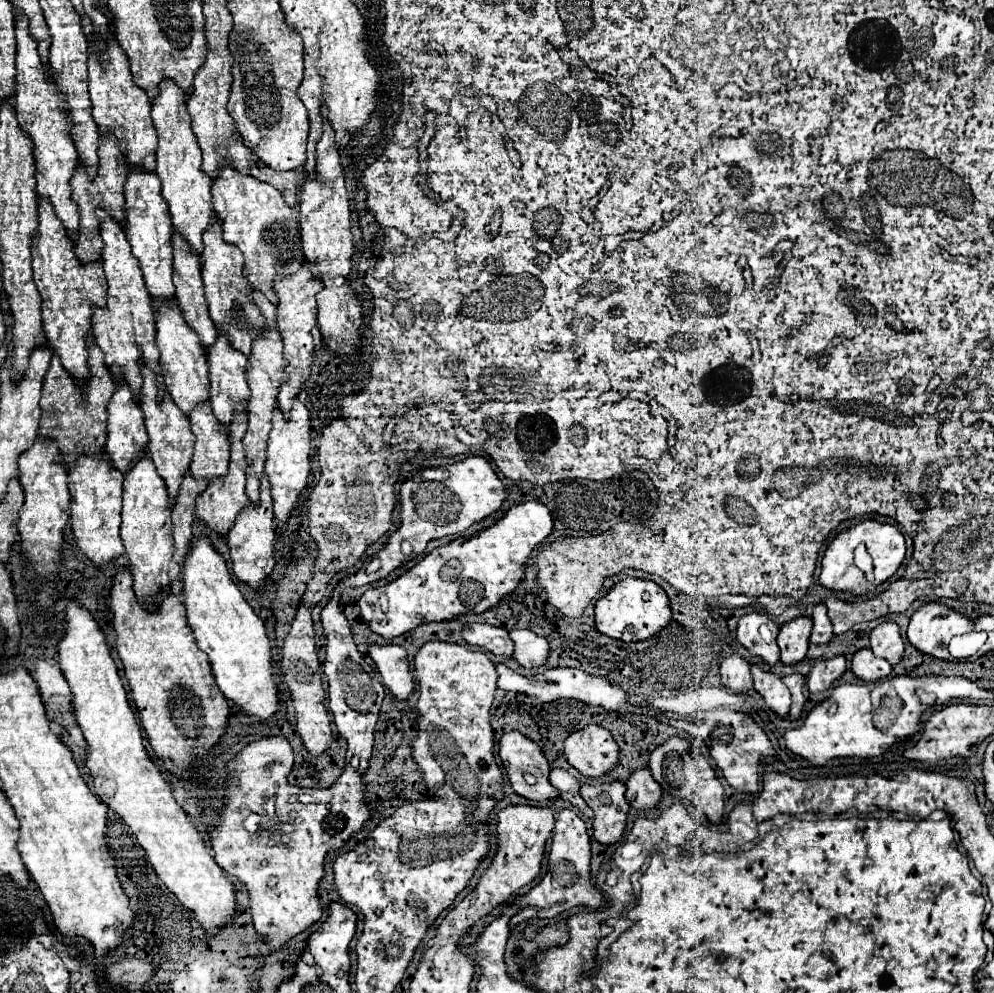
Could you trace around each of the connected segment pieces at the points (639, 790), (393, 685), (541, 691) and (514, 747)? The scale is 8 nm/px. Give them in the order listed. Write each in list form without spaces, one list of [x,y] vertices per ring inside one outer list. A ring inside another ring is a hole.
[[[637,769],[627,781],[627,801],[635,809],[653,809],[661,801],[661,787],[649,769]]]
[[[369,645],[369,657],[377,665],[385,687],[397,697],[407,699],[415,689],[415,679],[407,661],[407,651],[397,645]]]
[[[497,665],[497,687],[503,689],[503,691],[513,691],[513,693],[523,693],[527,697],[535,697],[537,701],[541,703],[551,703],[551,701],[557,701],[557,699],[577,699],[585,705],[591,705],[591,707],[599,707],[599,689],[603,689],[603,685],[599,685],[599,677],[593,677],[593,675],[587,675],[585,671],[581,669],[569,669],[569,667],[557,667],[557,669],[549,669],[541,675],[531,675],[531,677],[525,677],[525,675],[519,675],[517,671],[509,669],[507,665]]]
[[[517,731],[505,733],[501,737],[499,757],[517,795],[531,801],[559,799],[559,791],[549,783],[551,765],[547,763],[539,745],[535,745],[531,739]],[[529,775],[535,783],[527,781]]]

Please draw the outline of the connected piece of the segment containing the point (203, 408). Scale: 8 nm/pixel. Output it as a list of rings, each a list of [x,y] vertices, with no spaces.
[[[199,405],[191,413],[191,431],[195,435],[193,463],[189,467],[195,479],[219,479],[225,477],[229,465],[229,439],[219,427],[211,405]]]

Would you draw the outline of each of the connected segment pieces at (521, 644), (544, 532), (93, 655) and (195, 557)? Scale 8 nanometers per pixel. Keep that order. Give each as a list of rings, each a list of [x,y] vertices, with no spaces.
[[[513,629],[511,639],[515,643],[515,659],[521,667],[525,669],[533,669],[533,667],[541,667],[547,663],[549,653],[551,653],[551,645],[545,637],[535,635],[529,629]]]
[[[525,501],[513,505],[495,525],[473,539],[455,539],[423,557],[411,571],[385,587],[375,587],[359,599],[361,619],[373,633],[393,639],[431,621],[451,621],[467,613],[483,613],[511,595],[525,579],[533,553],[553,533],[553,519],[545,505]]]
[[[69,601],[65,629],[65,637],[59,641],[59,667],[73,691],[75,717],[89,743],[87,767],[93,777],[93,791],[131,827],[165,887],[215,937],[237,913],[235,885],[215,863],[211,847],[207,847],[197,827],[175,801],[169,783],[165,783],[161,771],[145,751],[141,729],[127,703],[123,681],[99,625],[87,609]]]
[[[207,537],[193,543],[181,567],[181,575],[187,621],[195,633],[199,649],[209,657],[217,687],[255,721],[263,723],[271,719],[279,711],[279,691],[273,677],[271,643],[265,625],[243,599],[223,557],[211,547]]]

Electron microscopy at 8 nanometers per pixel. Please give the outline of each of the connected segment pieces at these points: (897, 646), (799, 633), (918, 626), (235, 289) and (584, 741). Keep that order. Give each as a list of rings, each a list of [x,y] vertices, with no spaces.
[[[881,621],[871,631],[871,651],[875,653],[875,657],[881,657],[891,665],[897,665],[901,661],[905,643],[901,639],[899,627],[893,621]]]
[[[799,617],[781,627],[779,637],[777,637],[777,643],[781,647],[781,663],[795,665],[805,659],[807,647],[809,647],[811,625],[813,625],[811,619]]]
[[[927,603],[911,617],[907,637],[921,653],[949,661],[947,645],[955,635],[963,635],[975,629],[975,623],[949,607],[939,603]]]
[[[215,219],[211,223],[211,229],[203,235],[203,257],[201,257],[201,275],[205,283],[205,297],[209,305],[209,315],[213,323],[217,325],[219,333],[227,333],[231,337],[231,345],[239,349],[243,355],[251,353],[251,341],[255,341],[255,333],[263,329],[263,315],[259,313],[259,307],[255,301],[251,301],[251,283],[243,277],[243,255],[235,245],[229,245],[221,237],[221,225]]]
[[[589,725],[571,733],[565,739],[563,753],[579,773],[591,779],[603,777],[619,763],[619,747],[613,735],[599,725]]]

